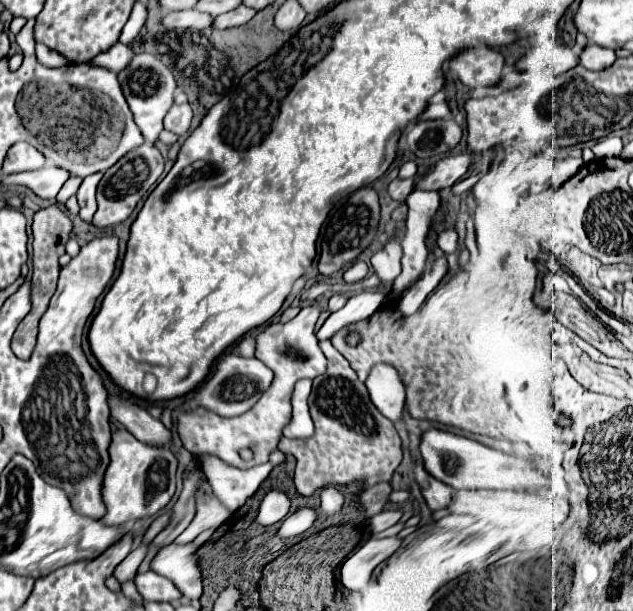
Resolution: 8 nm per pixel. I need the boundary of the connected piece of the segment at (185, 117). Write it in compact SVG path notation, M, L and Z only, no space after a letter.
M174 105L168 115L164 117L164 129L176 133L176 135L184 135L190 129L192 123L192 109L190 105Z

